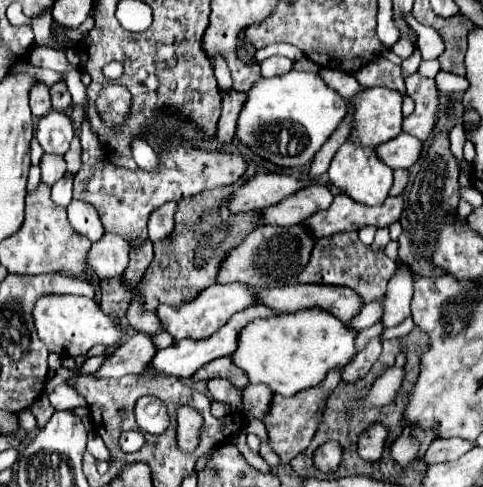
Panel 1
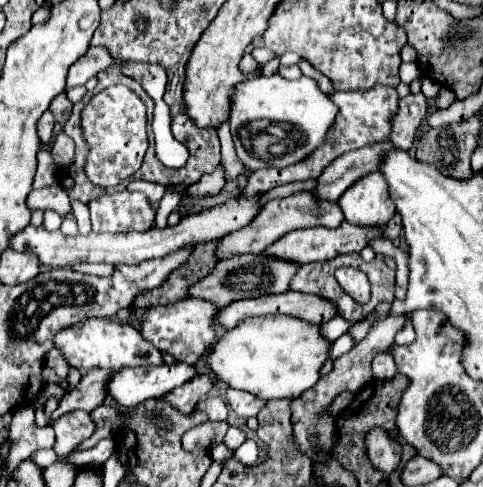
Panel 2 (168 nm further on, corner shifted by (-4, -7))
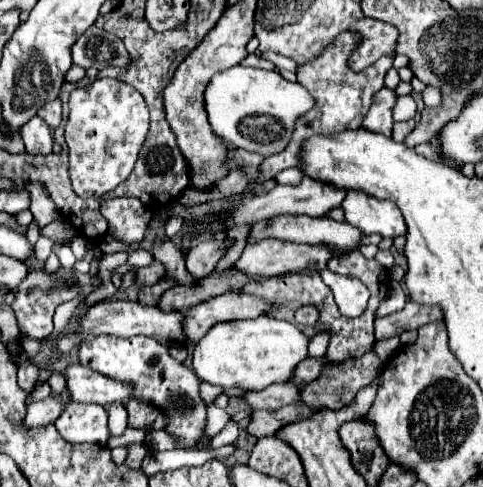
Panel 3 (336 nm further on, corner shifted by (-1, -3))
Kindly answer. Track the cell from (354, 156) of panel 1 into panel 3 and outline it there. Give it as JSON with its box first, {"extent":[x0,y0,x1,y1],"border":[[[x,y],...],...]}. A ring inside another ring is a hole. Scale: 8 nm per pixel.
{"extent":[341,192,405,238],"border":[[[347,192],[341,208],[345,220],[365,234],[381,234],[385,238],[405,234],[405,222],[399,208],[387,200],[375,200],[365,192]]]}

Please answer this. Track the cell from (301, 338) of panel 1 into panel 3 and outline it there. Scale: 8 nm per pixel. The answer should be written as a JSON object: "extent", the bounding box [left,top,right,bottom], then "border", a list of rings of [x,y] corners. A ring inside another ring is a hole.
{"extent":[193,316,307,390],"border":[[[273,316],[221,322],[197,342],[193,350],[193,370],[203,382],[223,388],[263,390],[269,384],[293,378],[295,366],[307,358],[307,344],[307,336],[297,326]]]}

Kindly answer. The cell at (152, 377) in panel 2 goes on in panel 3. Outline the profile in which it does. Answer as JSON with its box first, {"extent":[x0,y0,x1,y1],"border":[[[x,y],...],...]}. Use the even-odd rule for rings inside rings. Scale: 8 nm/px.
{"extent":[63,364,131,406],"border":[[[81,364],[67,368],[63,374],[75,402],[109,406],[113,402],[127,402],[127,398],[131,398],[131,388],[127,388],[127,384],[119,384],[119,380],[107,380],[105,376],[99,376],[99,372],[91,372],[91,368],[83,368]]]}

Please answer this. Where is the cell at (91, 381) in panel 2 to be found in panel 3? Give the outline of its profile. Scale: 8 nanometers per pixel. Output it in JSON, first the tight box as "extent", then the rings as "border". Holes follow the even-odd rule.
{"extent":[23,388,71,426],"border":[[[65,388],[63,394],[51,394],[39,402],[29,404],[23,422],[25,426],[47,426],[63,412],[67,404],[71,404],[71,396],[67,396],[67,388]]]}

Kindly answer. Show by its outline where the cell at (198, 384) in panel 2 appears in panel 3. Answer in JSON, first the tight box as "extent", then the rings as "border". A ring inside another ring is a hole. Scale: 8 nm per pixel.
{"extent":[125,400,167,430],"border":[[[127,400],[125,402],[129,414],[129,426],[143,430],[161,430],[167,424],[167,416],[159,412],[159,408],[151,408],[151,404],[143,404],[143,400]]]}

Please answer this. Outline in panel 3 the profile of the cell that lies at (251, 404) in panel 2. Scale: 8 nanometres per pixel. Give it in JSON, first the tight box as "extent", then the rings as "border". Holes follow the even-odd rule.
{"extent":[243,384,299,410],"border":[[[271,384],[271,388],[265,388],[263,392],[245,392],[243,402],[249,404],[253,410],[277,410],[281,406],[293,404],[299,400],[299,390],[295,384]]]}

